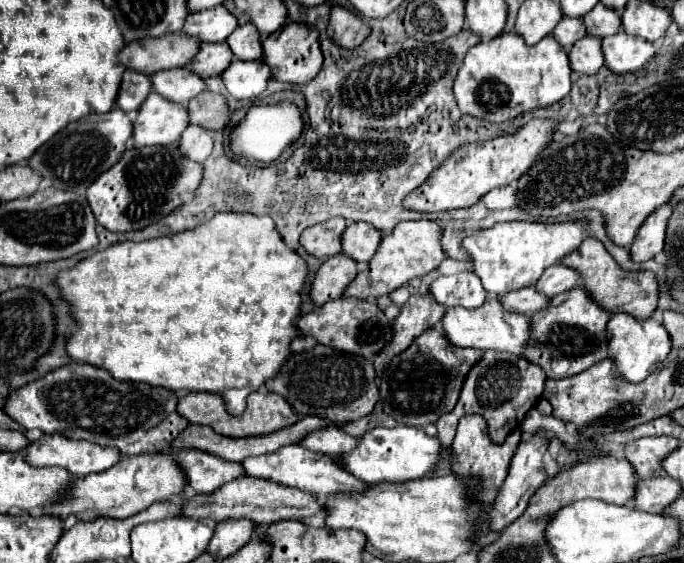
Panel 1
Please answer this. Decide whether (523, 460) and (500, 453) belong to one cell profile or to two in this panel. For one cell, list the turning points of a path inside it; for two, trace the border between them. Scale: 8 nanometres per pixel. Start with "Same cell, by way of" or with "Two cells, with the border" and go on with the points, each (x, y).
Two cells, with the border (492, 504), (502, 484), (504, 484), (510, 462), (521, 440)

